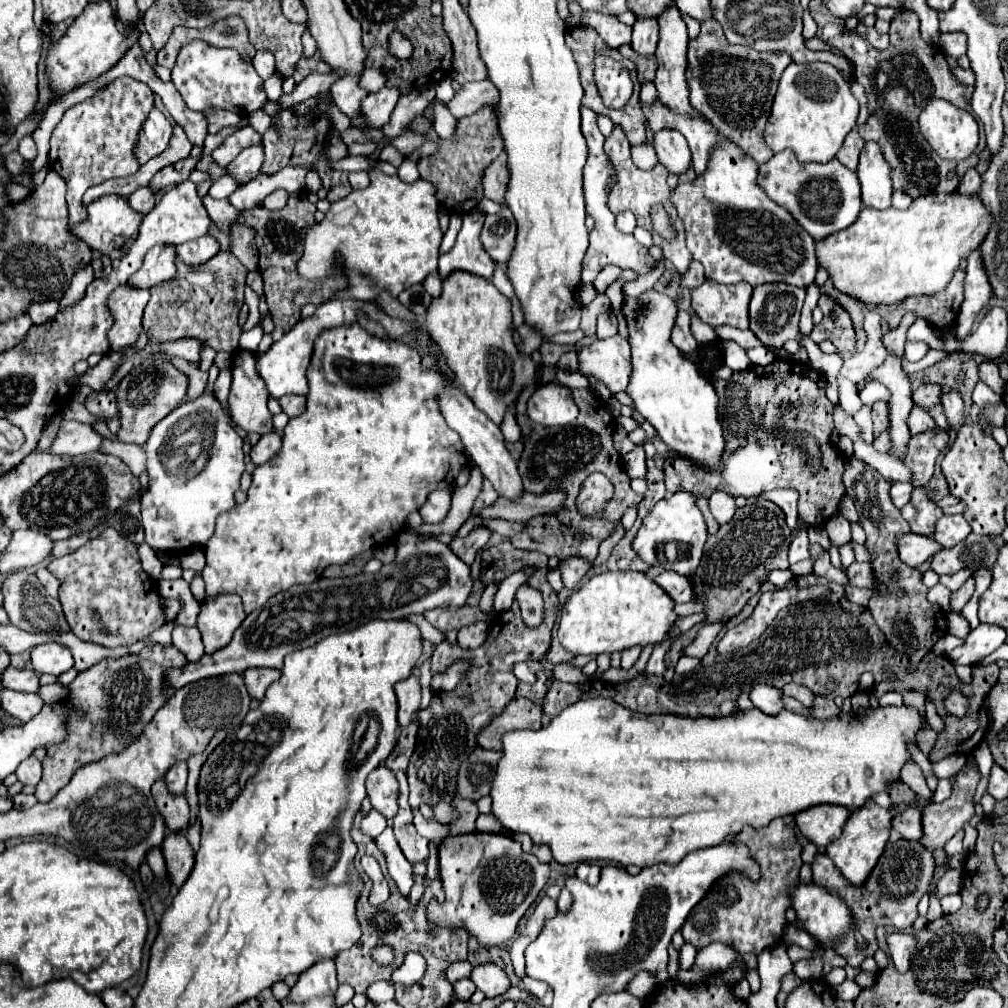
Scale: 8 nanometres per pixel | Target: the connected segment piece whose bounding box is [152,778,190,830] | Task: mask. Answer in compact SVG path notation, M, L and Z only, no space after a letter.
M164 778L156 780L154 786L154 798L158 802L158 810L166 820L168 830L184 830L190 820L190 810L184 794L172 794L164 782Z

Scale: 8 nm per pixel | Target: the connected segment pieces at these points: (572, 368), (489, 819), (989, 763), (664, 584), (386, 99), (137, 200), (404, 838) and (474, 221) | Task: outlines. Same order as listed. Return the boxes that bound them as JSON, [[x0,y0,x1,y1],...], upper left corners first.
[[558,350,578,372],[476,814,504,832],[974,740,993,779],[654,570,692,602],[362,86,400,128],[128,186,154,216],[394,772,428,864],[438,210,494,280]]

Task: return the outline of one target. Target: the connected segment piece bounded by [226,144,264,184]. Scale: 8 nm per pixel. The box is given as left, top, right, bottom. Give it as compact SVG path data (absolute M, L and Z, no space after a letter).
M256 144L240 152L240 156L226 168L230 174L238 176L242 184L254 180L260 174L260 166L264 162L264 146Z

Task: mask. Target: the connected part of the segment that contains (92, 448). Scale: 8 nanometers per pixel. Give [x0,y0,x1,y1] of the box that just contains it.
[48,420,102,456]

